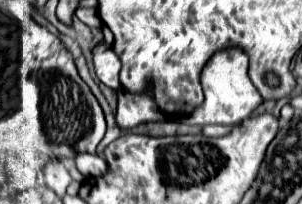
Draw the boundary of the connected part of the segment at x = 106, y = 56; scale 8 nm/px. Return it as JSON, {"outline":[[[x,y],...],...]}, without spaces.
{"outline":[[[102,41],[93,48],[93,64],[97,78],[105,86],[109,86],[113,90],[119,90],[121,88],[121,84],[119,84],[121,62],[119,62],[117,54],[111,50],[109,44]]]}

